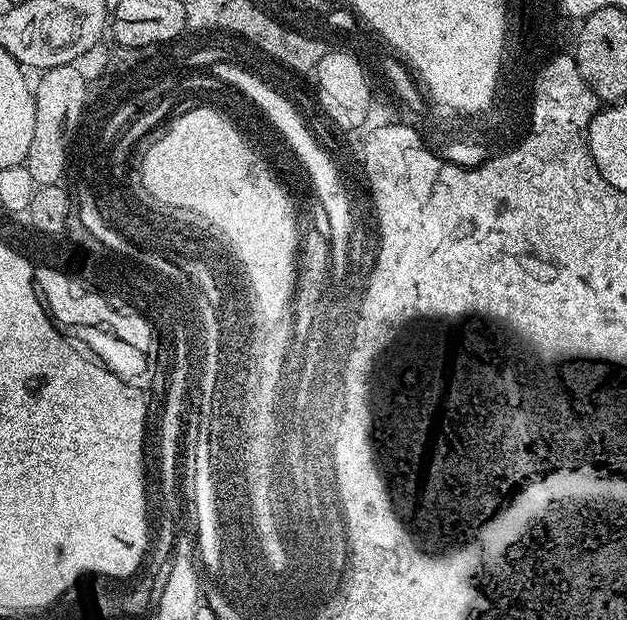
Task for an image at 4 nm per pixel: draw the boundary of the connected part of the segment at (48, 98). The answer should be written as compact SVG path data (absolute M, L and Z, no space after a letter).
M74 64L56 66L43 71L33 85L34 105L36 106L36 134L32 134L32 146L26 155L26 169L32 174L35 185L57 184L63 179L63 152L66 139L77 119L82 102L82 82L86 79L83 70Z

